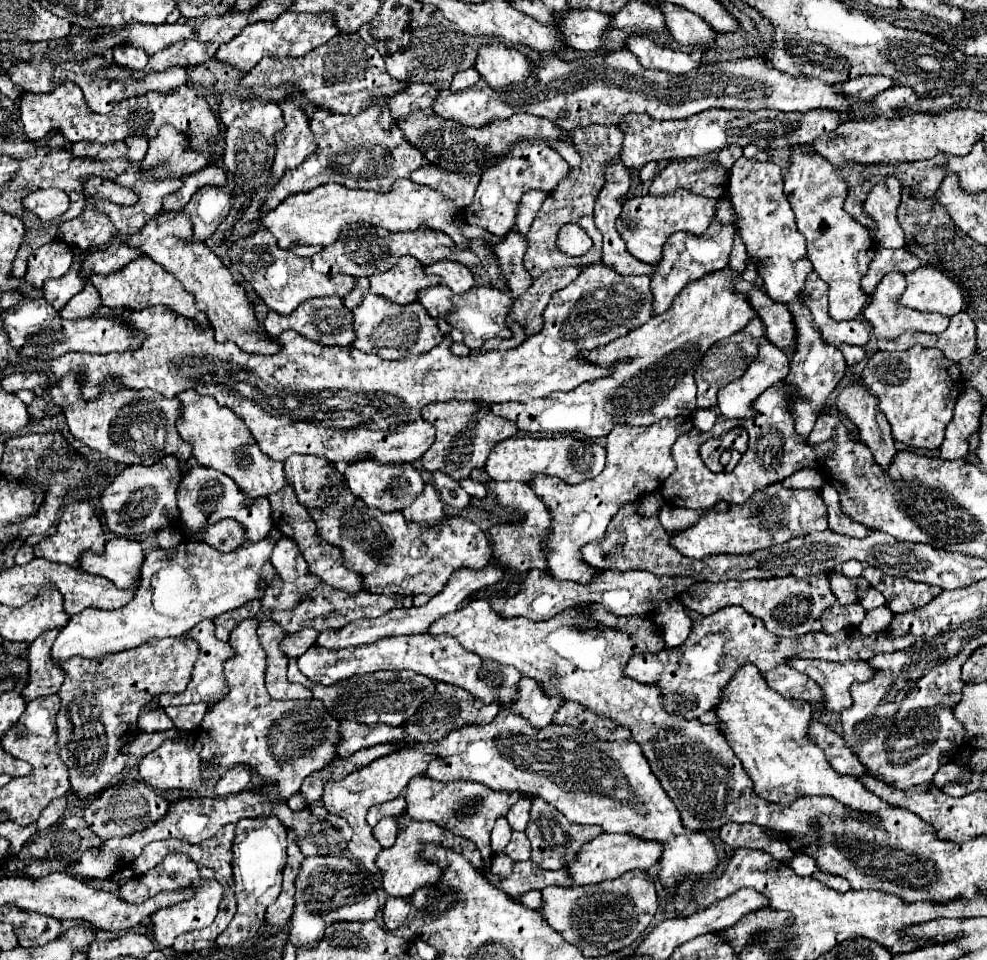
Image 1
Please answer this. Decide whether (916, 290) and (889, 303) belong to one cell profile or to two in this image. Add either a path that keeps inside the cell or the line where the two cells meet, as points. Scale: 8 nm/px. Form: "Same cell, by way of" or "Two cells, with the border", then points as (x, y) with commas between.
Two cells, with the border (905, 275), (906, 289), (904, 290), (903, 296), (899, 299), (901, 305), (925, 313), (940, 313), (941, 315), (946, 315), (948, 318), (950, 318)

